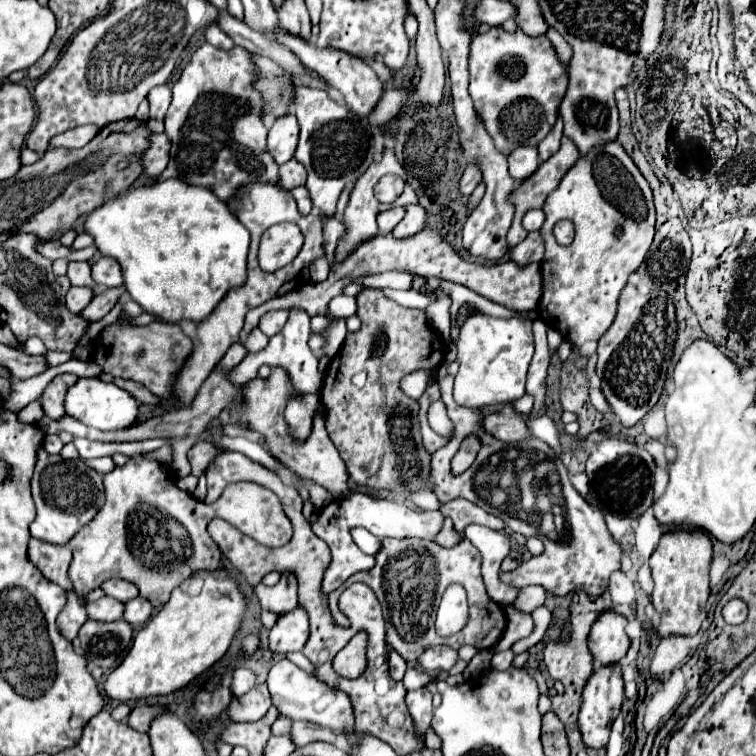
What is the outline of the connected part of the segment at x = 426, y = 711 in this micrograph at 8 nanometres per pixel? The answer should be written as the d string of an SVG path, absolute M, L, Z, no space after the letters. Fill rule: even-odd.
M424 687L416 689L416 691L408 691L406 705L408 705L410 715L414 717L418 735L424 737L424 731L428 729L428 725L432 721L432 693Z

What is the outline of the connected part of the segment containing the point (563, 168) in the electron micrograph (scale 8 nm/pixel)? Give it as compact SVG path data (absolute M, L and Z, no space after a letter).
M562 137L558 153L554 153L548 161L540 163L538 169L510 193L508 201L514 205L514 219L506 235L508 247L514 247L528 235L522 227L524 213L528 209L542 209L544 199L558 187L560 179L572 167L572 163L576 163L578 157L580 151L576 149L576 145L568 137Z

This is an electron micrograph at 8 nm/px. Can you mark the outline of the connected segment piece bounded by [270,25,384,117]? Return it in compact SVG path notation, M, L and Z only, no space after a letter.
M276 25L270 35L286 45L296 57L300 57L300 61L304 63L306 69L310 71L316 71L318 77L322 77L326 81L328 87L336 87L342 97L344 97L344 103L350 107L350 111L354 111L356 115L360 117L366 117L374 105L378 103L378 99L382 97L382 91L384 91L384 81L378 79L378 75L374 73L374 69L360 57L352 55L352 53L344 53L344 51L338 51L334 47L324 47L324 49L318 49L314 43L306 41L306 39L300 39L298 35L290 35L288 31L284 31L280 25Z

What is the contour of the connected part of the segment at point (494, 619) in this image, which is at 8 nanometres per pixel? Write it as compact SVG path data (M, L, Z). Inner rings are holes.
M386 539L386 545L382 545L380 553L376 555L376 567L372 571L362 571L348 577L342 589L360 581L378 595L378 601L386 611L386 643L408 663L414 663L428 647L434 645L448 645L452 649L460 649L462 645L488 649L496 645L498 637L504 631L506 617L486 593L480 563L480 551L468 539L462 539L454 547L438 547L434 541L424 539ZM450 583L464 585L468 593L468 629L458 635L440 637L434 631L436 607L440 603L440 595ZM492 629L496 629L496 633L492 633Z

